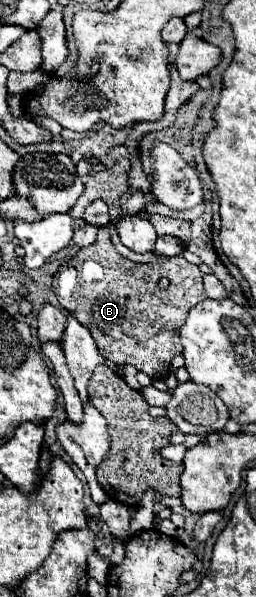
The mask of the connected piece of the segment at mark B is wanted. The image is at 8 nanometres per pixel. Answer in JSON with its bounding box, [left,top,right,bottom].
[54,229,206,379]

